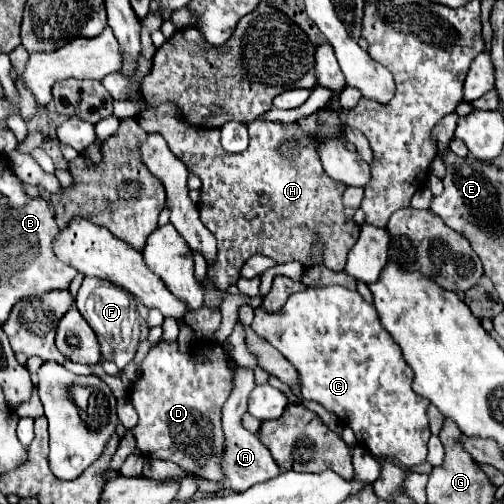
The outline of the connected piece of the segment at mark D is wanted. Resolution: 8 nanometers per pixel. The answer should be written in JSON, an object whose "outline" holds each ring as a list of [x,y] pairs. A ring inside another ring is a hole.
{"outline":[[[158,342],[154,350],[142,362],[142,376],[130,390],[130,400],[140,416],[138,424],[132,428],[136,446],[142,450],[144,456],[172,460],[186,472],[194,472],[206,480],[222,480],[220,470],[220,456],[224,448],[224,432],[220,426],[220,410],[222,404],[228,400],[234,388],[234,362],[224,352],[224,348],[216,342],[206,342],[204,346],[190,348],[182,352],[178,342]]]}

